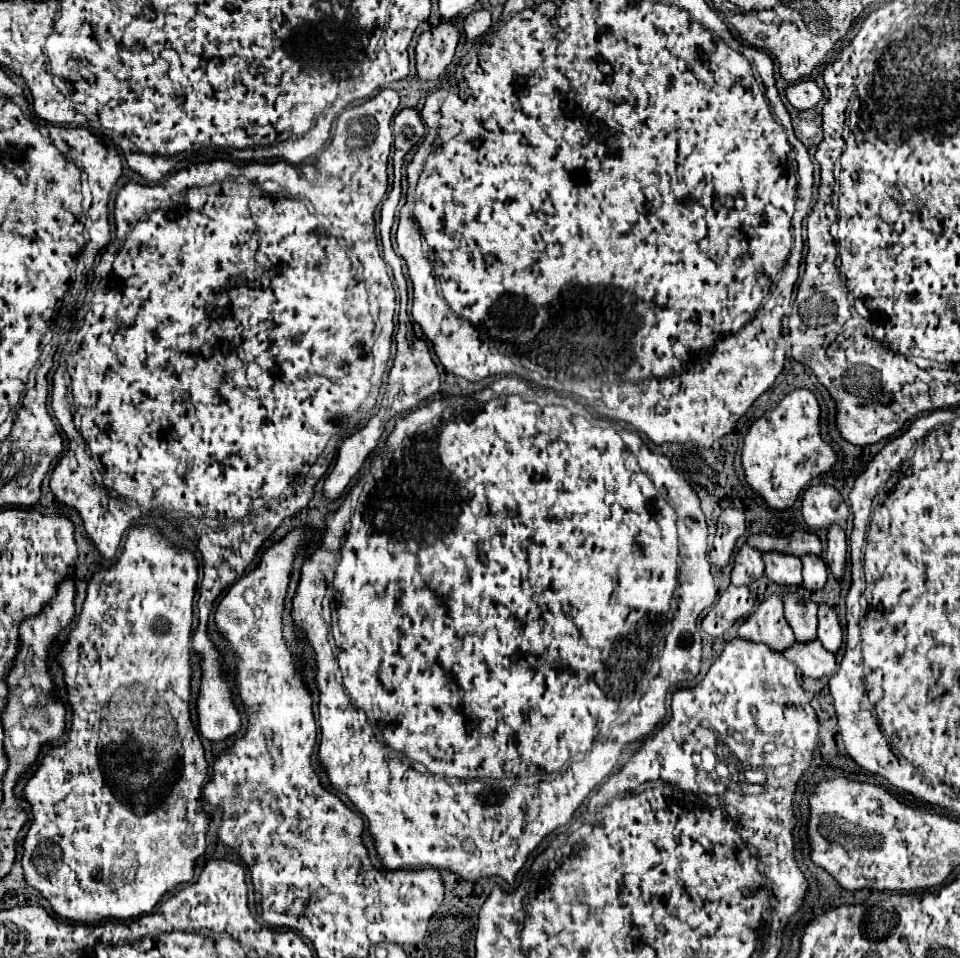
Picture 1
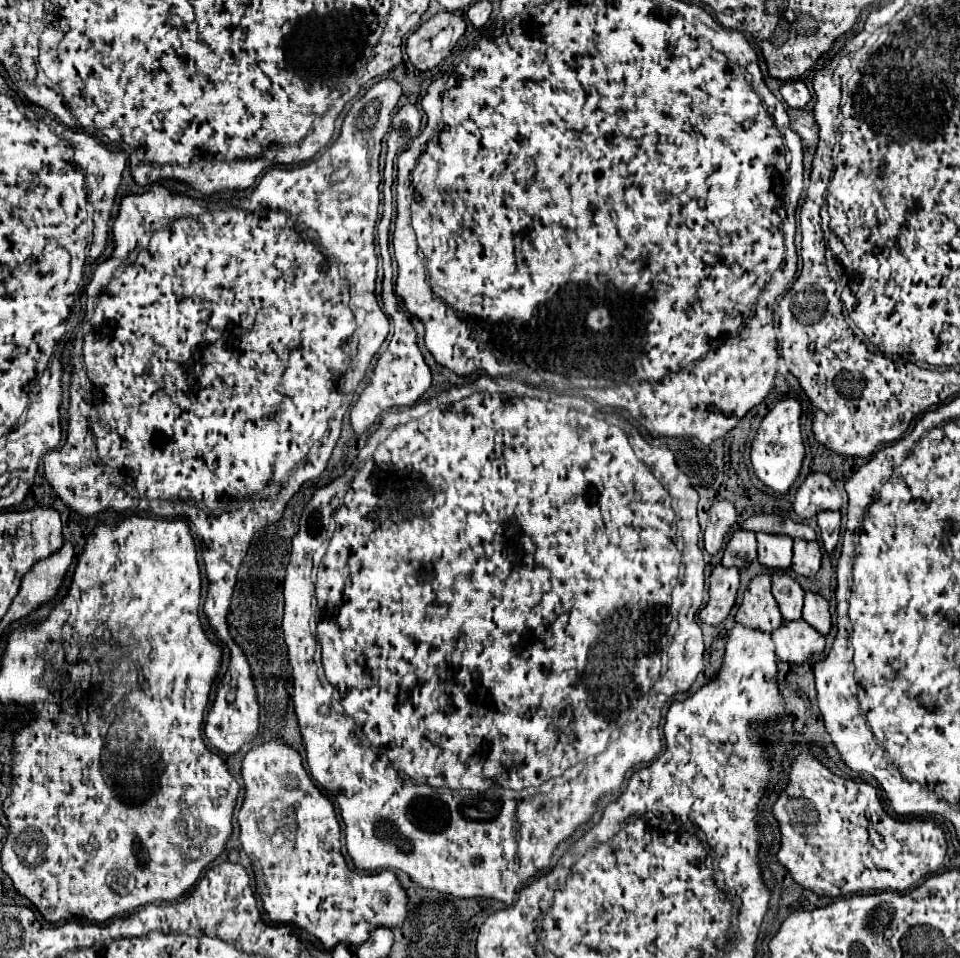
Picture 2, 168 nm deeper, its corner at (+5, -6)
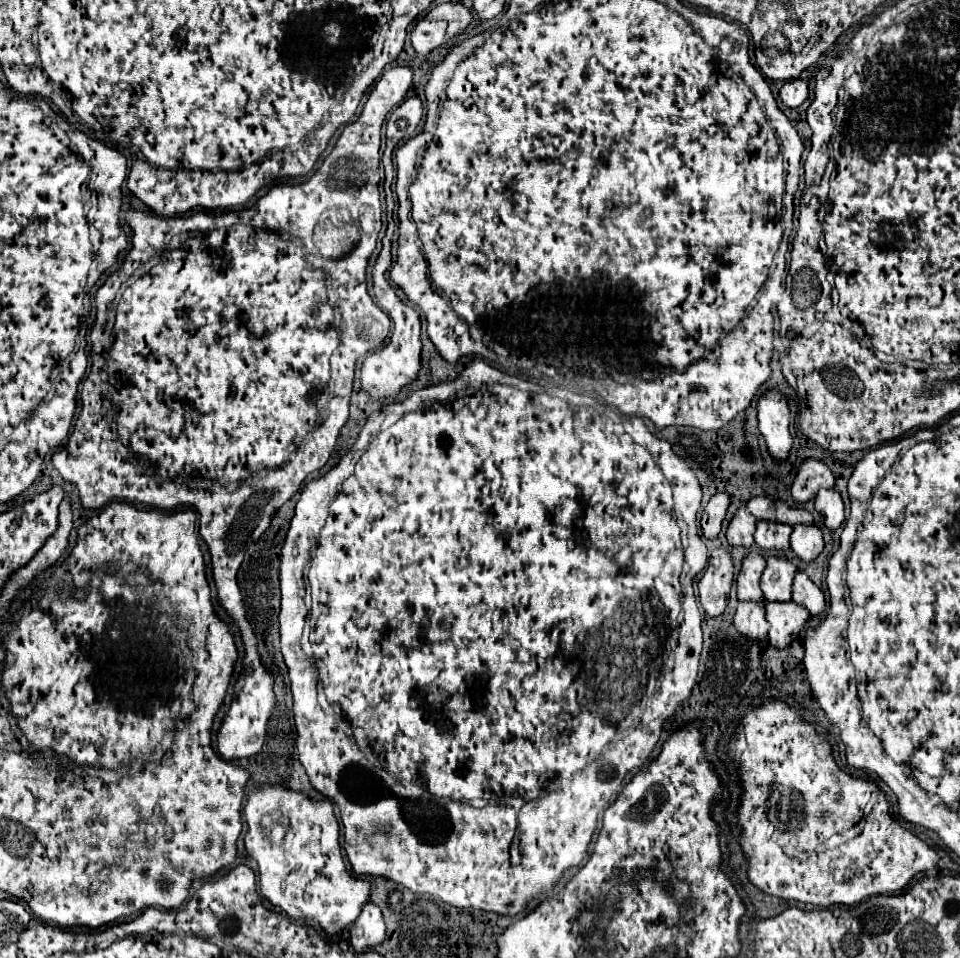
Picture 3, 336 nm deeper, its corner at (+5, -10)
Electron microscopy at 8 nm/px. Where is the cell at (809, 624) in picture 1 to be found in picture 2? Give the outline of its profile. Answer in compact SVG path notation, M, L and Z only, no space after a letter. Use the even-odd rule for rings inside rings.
M774 571L772 575L772 595L778 601L780 613L786 621L802 617L804 589L784 571Z

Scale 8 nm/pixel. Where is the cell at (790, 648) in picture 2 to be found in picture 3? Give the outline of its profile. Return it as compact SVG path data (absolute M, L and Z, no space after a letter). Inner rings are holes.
M794 601L768 603L766 621L770 623L770 645L776 649L786 649L800 637L800 631L810 621L810 613L798 607Z

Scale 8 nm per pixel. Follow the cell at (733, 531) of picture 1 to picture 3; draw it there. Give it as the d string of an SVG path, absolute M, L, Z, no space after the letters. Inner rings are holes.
M718 493L710 499L710 503L706 505L704 513L702 513L702 531L704 531L704 537L714 541L722 529L722 521L726 517L726 511L728 511L728 505L730 505L730 499L724 495L724 493Z

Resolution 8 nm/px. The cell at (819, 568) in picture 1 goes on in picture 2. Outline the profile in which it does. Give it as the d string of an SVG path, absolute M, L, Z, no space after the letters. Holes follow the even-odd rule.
M794 539L794 557L792 557L792 569L798 575L814 577L820 569L820 543L818 541L806 541L806 539Z

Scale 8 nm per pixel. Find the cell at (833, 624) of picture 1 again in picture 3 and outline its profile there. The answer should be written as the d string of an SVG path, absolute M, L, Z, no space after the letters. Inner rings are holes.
M796 573L794 577L794 603L800 607L806 607L812 617L818 617L824 613L826 599L820 587L816 587L804 573Z

